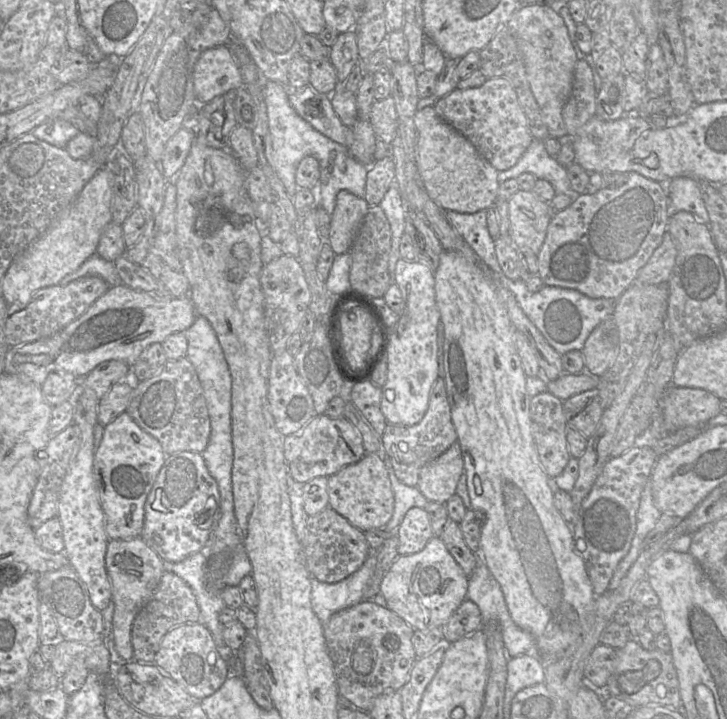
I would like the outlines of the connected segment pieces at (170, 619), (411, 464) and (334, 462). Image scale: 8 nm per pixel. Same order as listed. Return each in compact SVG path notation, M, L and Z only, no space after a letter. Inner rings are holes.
M164 571L148 602L137 613L131 628L133 660L152 662L163 636L172 628L198 623L199 606L190 586L178 575Z
M438 378L430 395L427 411L422 420L413 426L387 424L381 435L382 450L388 456L395 476L403 484L416 487L424 465L436 459L457 442L457 433L451 419L444 379Z
M325 414L315 415L300 432L284 436L288 473L300 483L307 483L317 477L329 477L358 462L365 453L361 436L348 420L332 419Z

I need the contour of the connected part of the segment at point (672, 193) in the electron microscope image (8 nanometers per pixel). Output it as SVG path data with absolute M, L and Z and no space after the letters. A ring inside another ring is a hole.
M676 177L667 182L672 210L690 212L707 225L710 220L701 196L700 182L687 177Z

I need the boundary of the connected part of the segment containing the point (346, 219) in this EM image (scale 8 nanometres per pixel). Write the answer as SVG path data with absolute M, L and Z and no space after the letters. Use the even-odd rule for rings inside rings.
M348 191L337 193L328 241L335 255L349 252L368 208L364 199Z

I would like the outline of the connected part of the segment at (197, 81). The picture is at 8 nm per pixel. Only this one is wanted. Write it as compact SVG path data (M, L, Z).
M228 44L201 53L193 70L193 89L198 105L242 86L243 78Z

